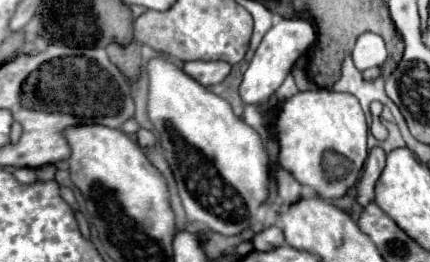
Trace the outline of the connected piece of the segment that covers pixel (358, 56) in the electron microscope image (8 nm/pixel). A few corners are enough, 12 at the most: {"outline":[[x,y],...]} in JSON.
{"outline":[[360,35],[352,57],[360,71],[386,59],[384,39]]}

